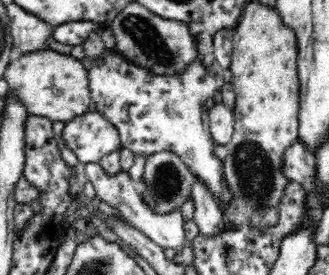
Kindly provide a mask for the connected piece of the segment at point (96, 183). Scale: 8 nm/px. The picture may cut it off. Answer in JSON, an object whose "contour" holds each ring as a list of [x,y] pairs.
{"contour":[[[99,162],[85,164],[86,178],[93,184],[96,195],[103,202],[117,208],[121,217],[125,217],[128,223],[139,228],[149,239],[153,240],[163,249],[175,249],[179,253],[188,244],[184,236],[184,222],[181,208],[173,208],[170,212],[157,212],[153,206],[147,204],[147,199],[143,196],[141,187],[138,186],[129,176],[129,171],[120,169],[113,175],[107,173]]]}

